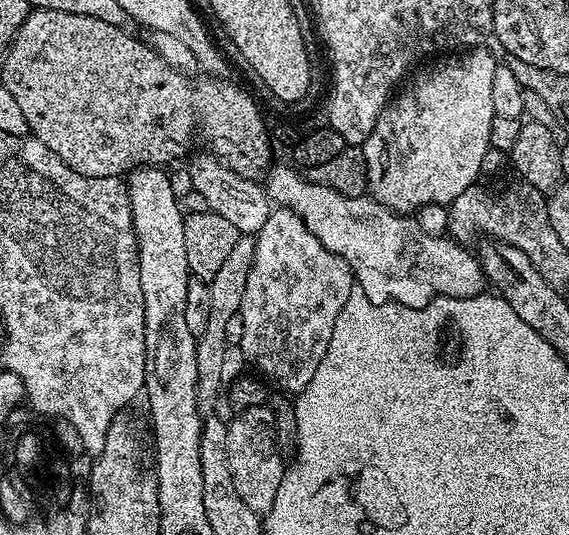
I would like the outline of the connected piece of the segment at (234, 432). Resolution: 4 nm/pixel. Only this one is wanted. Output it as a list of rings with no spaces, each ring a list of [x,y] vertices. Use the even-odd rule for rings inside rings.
[[[267,405],[252,406],[241,409],[236,419],[228,422],[228,445],[230,451],[230,472],[234,476],[234,488],[238,488],[238,496],[242,496],[242,504],[250,508],[250,512],[266,516],[274,504],[274,498],[278,496],[278,484],[282,484],[286,461],[284,462],[282,449],[276,437],[276,414],[267,410]]]

